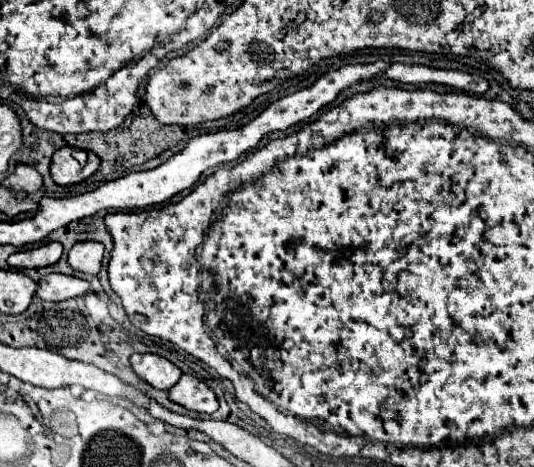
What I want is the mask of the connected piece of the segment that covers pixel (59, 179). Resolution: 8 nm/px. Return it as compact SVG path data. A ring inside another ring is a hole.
M61 147L53 153L51 159L51 177L57 185L73 185L73 183L81 183L83 179L91 177L97 169L99 169L99 157L95 153L89 153L85 167L81 167L75 159L73 159L73 149L71 147Z

